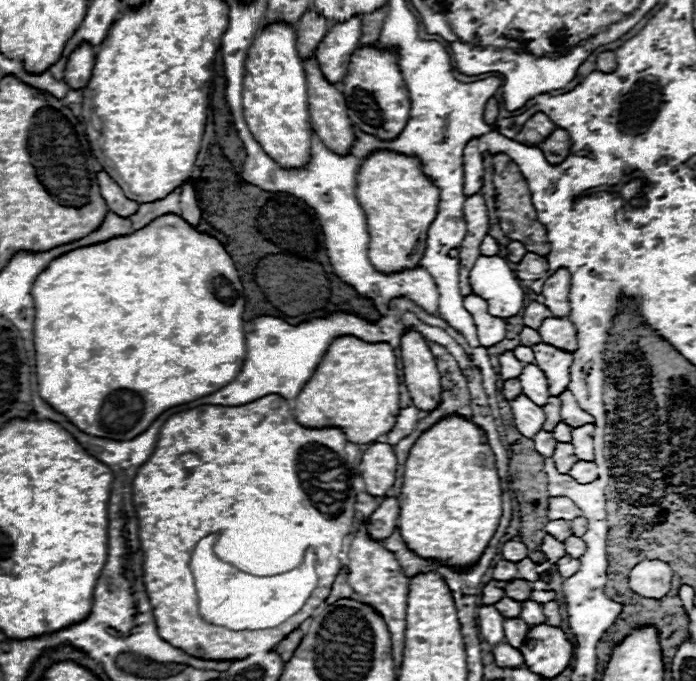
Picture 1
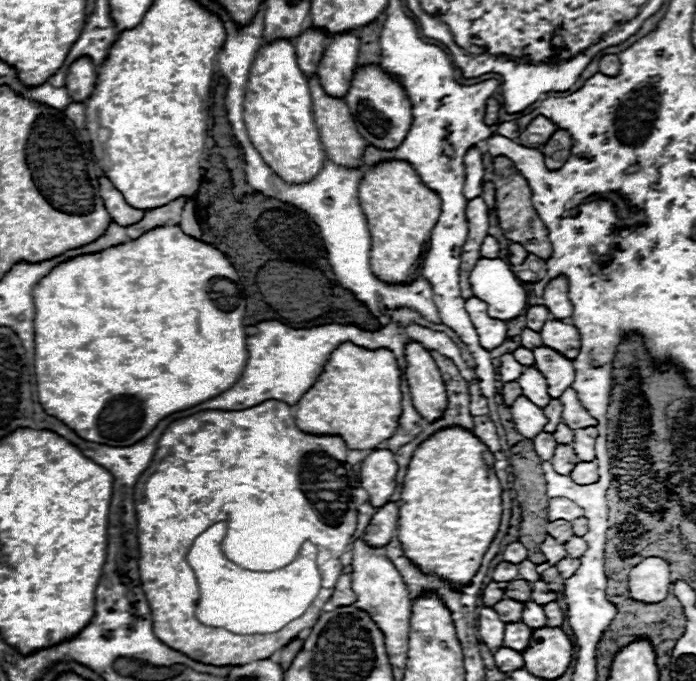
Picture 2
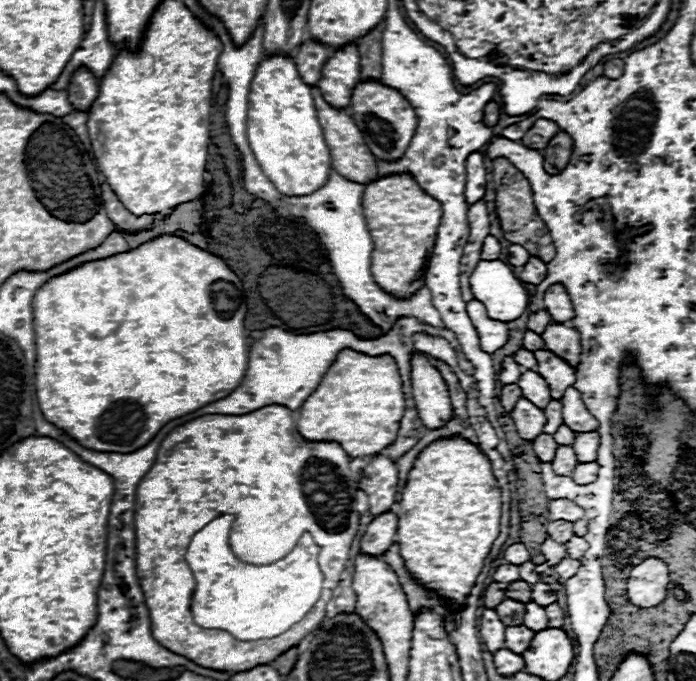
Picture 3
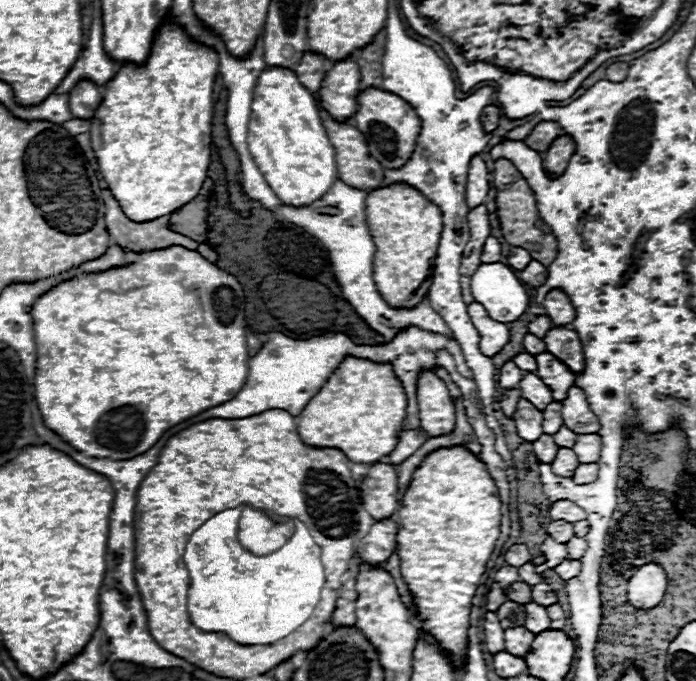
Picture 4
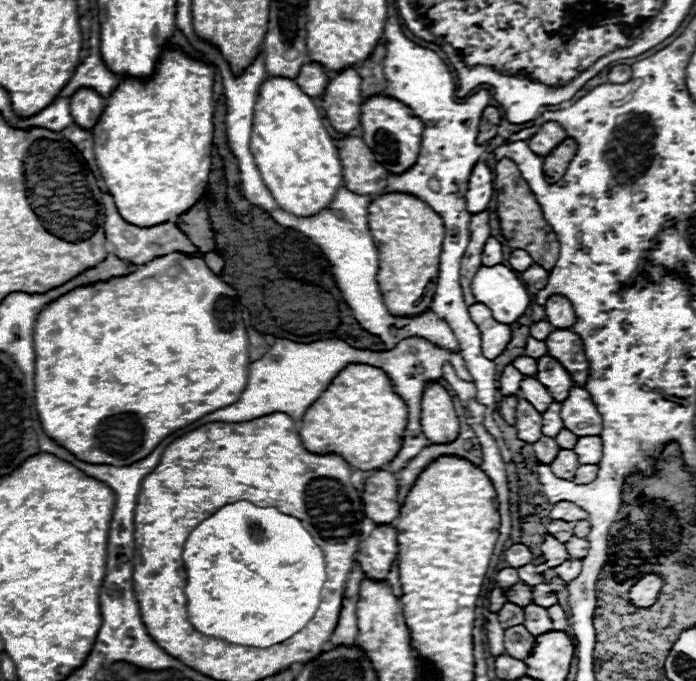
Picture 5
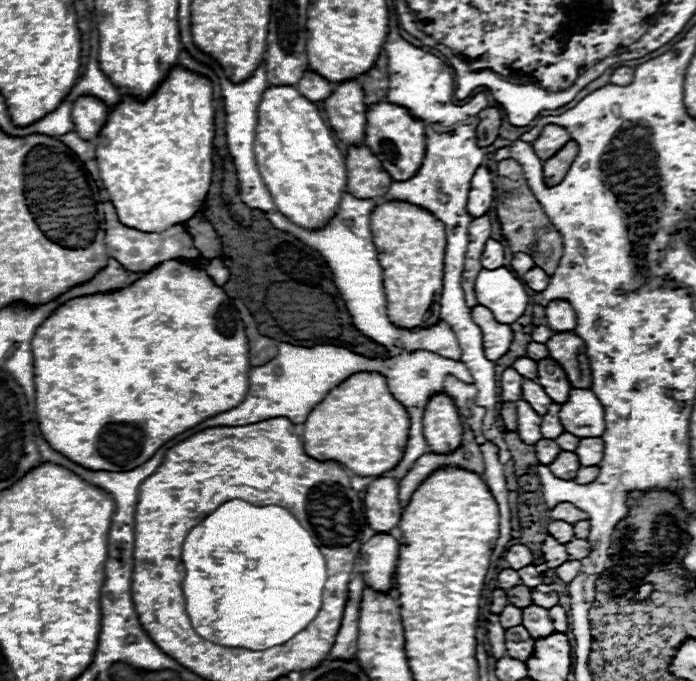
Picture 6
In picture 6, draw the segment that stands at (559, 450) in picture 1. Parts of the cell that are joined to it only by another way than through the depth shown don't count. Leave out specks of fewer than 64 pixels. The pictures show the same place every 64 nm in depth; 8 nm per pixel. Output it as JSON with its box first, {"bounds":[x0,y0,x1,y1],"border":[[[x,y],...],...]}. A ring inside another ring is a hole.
{"bounds":[550,452,580,480],"border":[[[560,452],[560,456],[556,458],[556,462],[550,464],[550,470],[556,478],[562,478],[562,480],[574,480],[578,470],[580,470],[580,462],[576,458],[574,452]]]}

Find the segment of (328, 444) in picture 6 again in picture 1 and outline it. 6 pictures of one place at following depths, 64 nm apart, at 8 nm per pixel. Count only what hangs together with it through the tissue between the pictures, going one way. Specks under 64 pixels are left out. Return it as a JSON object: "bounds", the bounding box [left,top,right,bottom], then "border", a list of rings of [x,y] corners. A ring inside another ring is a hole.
{"bounds":[292,336,400,444],"border":[[[344,336],[332,342],[316,376],[310,378],[302,394],[292,402],[294,418],[306,428],[340,428],[352,444],[372,444],[396,424],[400,412],[398,384],[400,378],[392,346],[386,342],[368,346],[358,342],[358,338]]]}

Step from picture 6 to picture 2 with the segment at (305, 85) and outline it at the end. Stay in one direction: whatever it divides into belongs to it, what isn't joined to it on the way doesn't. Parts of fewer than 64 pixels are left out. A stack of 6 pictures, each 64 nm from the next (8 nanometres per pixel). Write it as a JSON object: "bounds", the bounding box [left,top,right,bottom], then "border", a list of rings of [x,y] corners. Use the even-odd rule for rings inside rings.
{"bounds":[296,30,328,78],"border":[[[308,30],[300,38],[296,38],[296,60],[300,70],[306,74],[306,78],[316,76],[320,58],[328,46],[328,36],[320,34],[320,30]]]}

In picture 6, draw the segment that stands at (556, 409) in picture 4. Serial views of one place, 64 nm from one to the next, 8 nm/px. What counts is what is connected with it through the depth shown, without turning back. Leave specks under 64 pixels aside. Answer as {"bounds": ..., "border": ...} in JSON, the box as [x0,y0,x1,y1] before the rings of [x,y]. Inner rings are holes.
{"bounds":[542,404,564,440],"border":[[[552,404],[548,414],[542,416],[542,430],[544,430],[544,438],[556,440],[560,434],[564,434],[564,426],[560,424],[560,404]]]}

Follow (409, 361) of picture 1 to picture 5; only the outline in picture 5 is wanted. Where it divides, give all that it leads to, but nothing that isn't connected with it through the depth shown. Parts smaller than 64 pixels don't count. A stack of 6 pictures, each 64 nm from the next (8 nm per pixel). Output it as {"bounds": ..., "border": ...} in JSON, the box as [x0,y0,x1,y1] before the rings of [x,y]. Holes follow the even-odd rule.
{"bounds":[422,384,460,444],"border":[[[440,384],[428,386],[422,402],[422,430],[430,444],[454,442],[460,434],[460,422],[454,402]]]}

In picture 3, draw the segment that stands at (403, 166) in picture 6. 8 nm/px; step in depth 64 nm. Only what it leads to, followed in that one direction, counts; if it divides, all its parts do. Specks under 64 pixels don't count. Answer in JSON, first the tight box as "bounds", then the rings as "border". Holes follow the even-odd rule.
{"bounds":[350,82,418,162],"border":[[[362,82],[356,84],[356,90],[352,92],[352,106],[350,116],[364,134],[366,146],[376,158],[396,162],[404,156],[408,144],[412,142],[412,136],[418,126],[418,118],[414,114],[414,108],[404,100],[404,96],[398,90],[392,90],[380,82]]]}

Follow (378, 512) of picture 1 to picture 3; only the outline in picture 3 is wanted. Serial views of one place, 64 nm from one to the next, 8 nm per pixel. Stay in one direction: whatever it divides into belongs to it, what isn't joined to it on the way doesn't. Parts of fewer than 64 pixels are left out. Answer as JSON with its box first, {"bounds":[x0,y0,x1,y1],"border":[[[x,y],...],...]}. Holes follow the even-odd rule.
{"bounds":[360,512,398,558],"border":[[[392,512],[376,516],[368,524],[366,534],[360,538],[362,554],[378,558],[384,552],[388,552],[388,548],[396,542],[396,526],[398,526],[398,516]]]}

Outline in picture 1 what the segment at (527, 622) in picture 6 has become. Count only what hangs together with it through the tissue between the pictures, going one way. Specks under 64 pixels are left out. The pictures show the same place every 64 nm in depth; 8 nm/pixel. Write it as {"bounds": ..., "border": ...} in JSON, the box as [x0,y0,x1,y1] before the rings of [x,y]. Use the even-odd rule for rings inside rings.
{"bounds":[520,600,546,626],"border":[[[524,600],[522,602],[520,618],[524,618],[524,622],[528,622],[528,626],[538,626],[538,624],[546,622],[546,616],[542,612],[542,604],[538,604],[534,600]]]}

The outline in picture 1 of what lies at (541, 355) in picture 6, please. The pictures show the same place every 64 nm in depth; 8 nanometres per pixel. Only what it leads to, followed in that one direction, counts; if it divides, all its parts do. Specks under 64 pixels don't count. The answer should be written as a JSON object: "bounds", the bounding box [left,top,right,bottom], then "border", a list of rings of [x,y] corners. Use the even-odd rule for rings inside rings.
{"bounds":[520,326,542,346],"border":[[[524,326],[522,332],[520,332],[520,342],[522,342],[522,346],[534,346],[534,344],[538,344],[538,342],[542,342],[542,340],[540,340],[538,330]]]}

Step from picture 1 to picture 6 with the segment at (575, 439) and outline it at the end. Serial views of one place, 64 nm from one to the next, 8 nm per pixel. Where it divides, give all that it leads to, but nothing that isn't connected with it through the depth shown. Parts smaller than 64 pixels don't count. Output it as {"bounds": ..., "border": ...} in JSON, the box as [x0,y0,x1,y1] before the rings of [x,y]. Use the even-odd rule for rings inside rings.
{"bounds":[574,438,604,466],"border":[[[580,438],[580,444],[574,452],[582,466],[598,466],[604,454],[604,442],[602,438]]]}

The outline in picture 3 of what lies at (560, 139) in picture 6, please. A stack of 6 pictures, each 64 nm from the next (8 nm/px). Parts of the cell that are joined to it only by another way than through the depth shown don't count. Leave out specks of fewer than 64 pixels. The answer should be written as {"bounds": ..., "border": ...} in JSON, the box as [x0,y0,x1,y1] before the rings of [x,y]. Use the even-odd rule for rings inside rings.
{"bounds":[520,120,560,150],"border":[[[536,120],[534,126],[524,134],[524,138],[520,140],[524,146],[532,148],[532,150],[542,150],[548,146],[548,142],[560,132],[560,128],[556,126],[556,122],[552,120]]]}

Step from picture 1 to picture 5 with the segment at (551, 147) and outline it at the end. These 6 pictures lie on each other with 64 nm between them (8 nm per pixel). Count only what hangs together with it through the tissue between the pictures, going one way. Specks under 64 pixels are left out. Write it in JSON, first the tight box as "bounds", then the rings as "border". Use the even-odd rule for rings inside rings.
{"bounds":[544,138,576,184],"border":[[[566,138],[560,146],[556,146],[546,158],[544,158],[544,174],[550,184],[558,182],[562,174],[568,168],[568,162],[576,154],[576,142],[572,138]]]}

